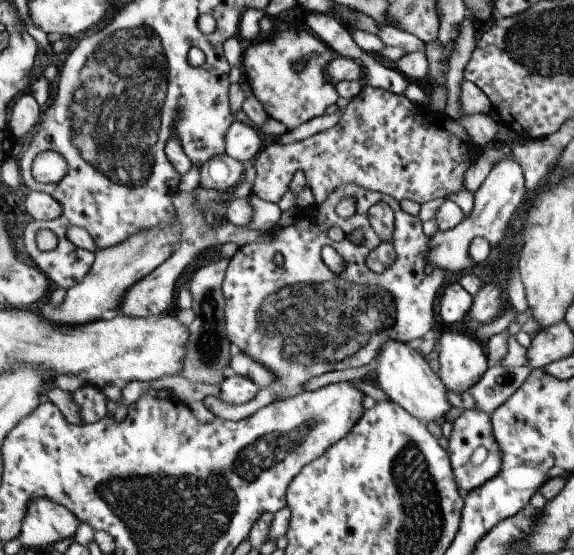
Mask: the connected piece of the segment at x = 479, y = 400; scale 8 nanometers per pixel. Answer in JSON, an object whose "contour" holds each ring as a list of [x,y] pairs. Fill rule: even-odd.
{"contour":[[[495,365],[489,368],[485,372],[485,377],[481,378],[480,382],[477,382],[475,386],[469,388],[467,392],[448,392],[449,402],[455,408],[461,408],[464,410],[471,410],[471,408],[480,409],[481,412],[487,412],[493,415],[495,410],[502,406],[521,388],[521,384],[531,374],[531,368],[529,366],[521,366],[518,368],[511,368],[511,366]]]}

